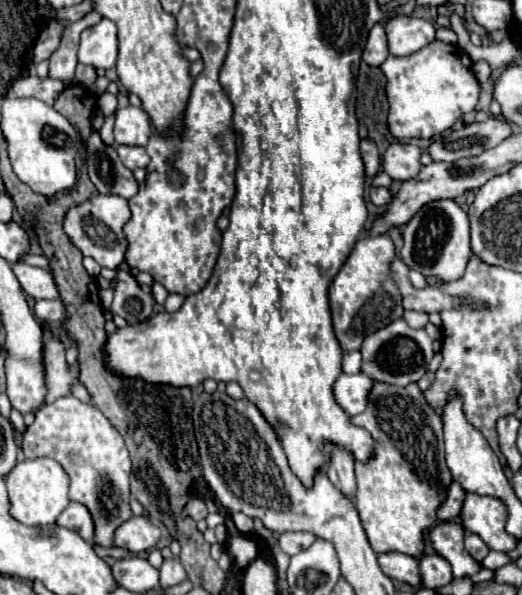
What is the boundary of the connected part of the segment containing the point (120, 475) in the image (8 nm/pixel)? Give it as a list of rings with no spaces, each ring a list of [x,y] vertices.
[[[74,396],[58,398],[54,404],[42,404],[42,408],[36,410],[34,424],[26,428],[22,452],[28,460],[40,456],[54,458],[64,466],[64,470],[68,470],[72,480],[70,500],[88,508],[94,522],[94,544],[112,548],[114,530],[132,518],[132,464],[122,436],[108,422],[108,418],[98,408],[82,404]]]

